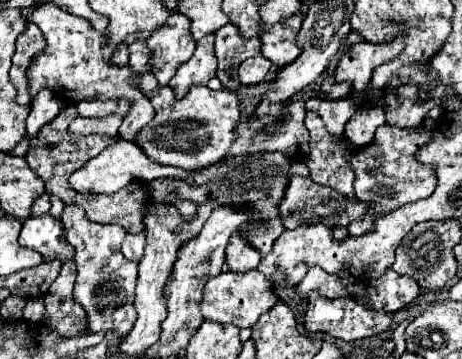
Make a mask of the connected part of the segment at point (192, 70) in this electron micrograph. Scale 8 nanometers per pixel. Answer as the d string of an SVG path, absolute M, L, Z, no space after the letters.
M205 35L205 39L197 41L193 57L177 69L177 75L171 79L171 87L177 91L177 95L185 95L185 91L193 85L207 85L207 81L215 77L217 57L213 43L215 35Z

